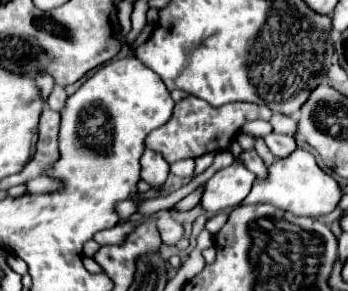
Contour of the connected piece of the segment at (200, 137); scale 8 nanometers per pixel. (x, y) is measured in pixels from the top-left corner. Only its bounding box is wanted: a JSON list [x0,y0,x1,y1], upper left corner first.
[146,95,272,163]

